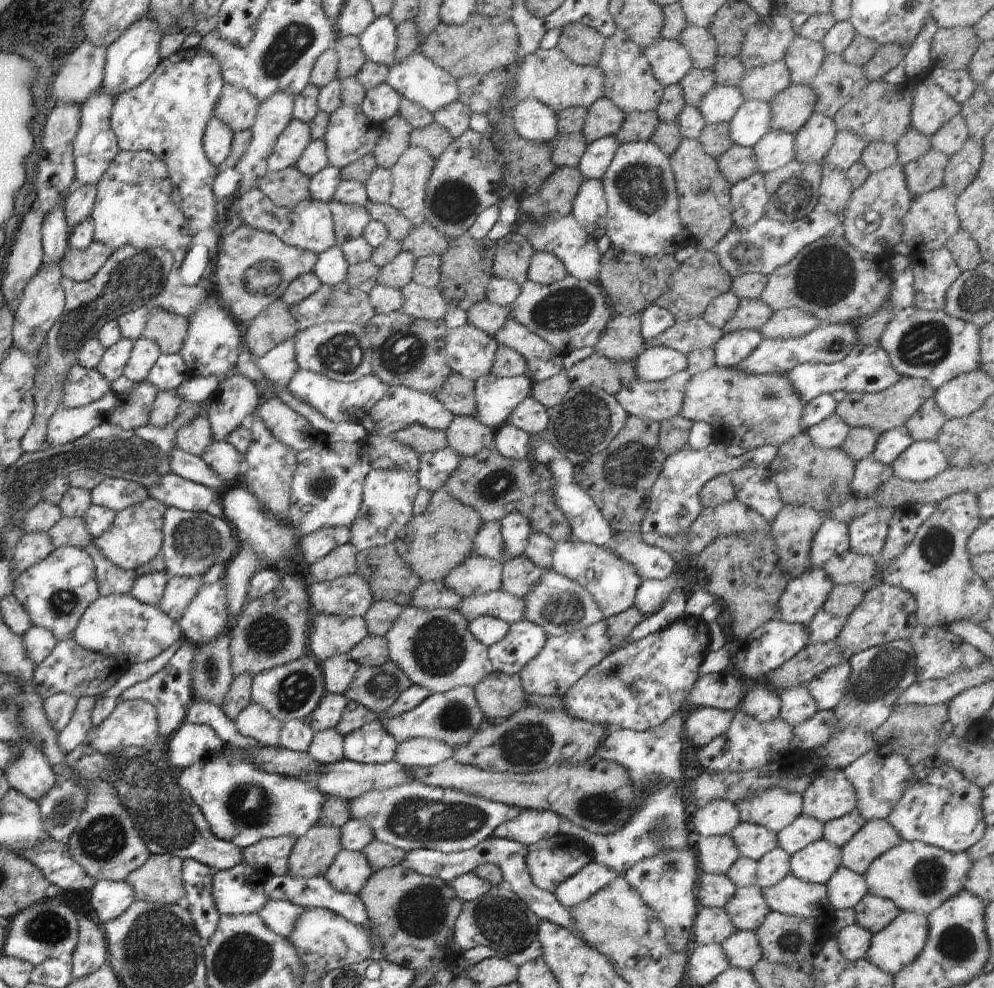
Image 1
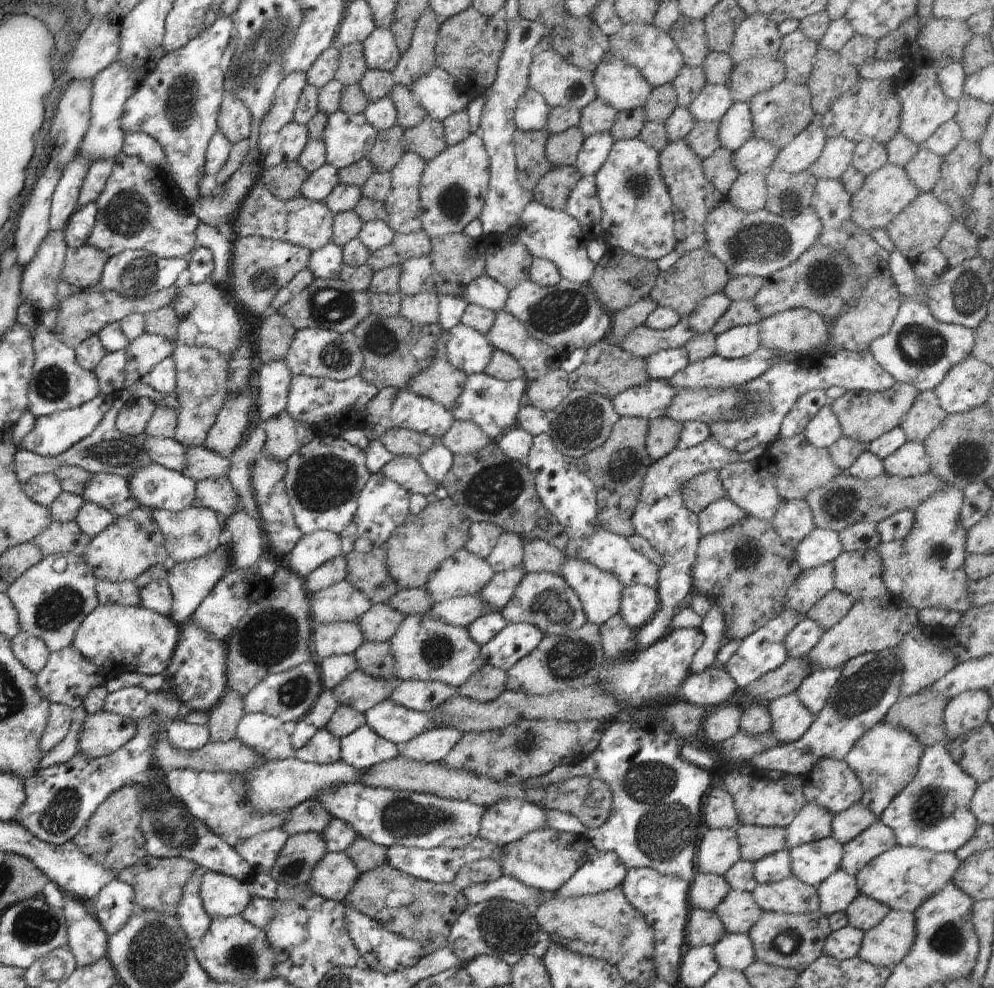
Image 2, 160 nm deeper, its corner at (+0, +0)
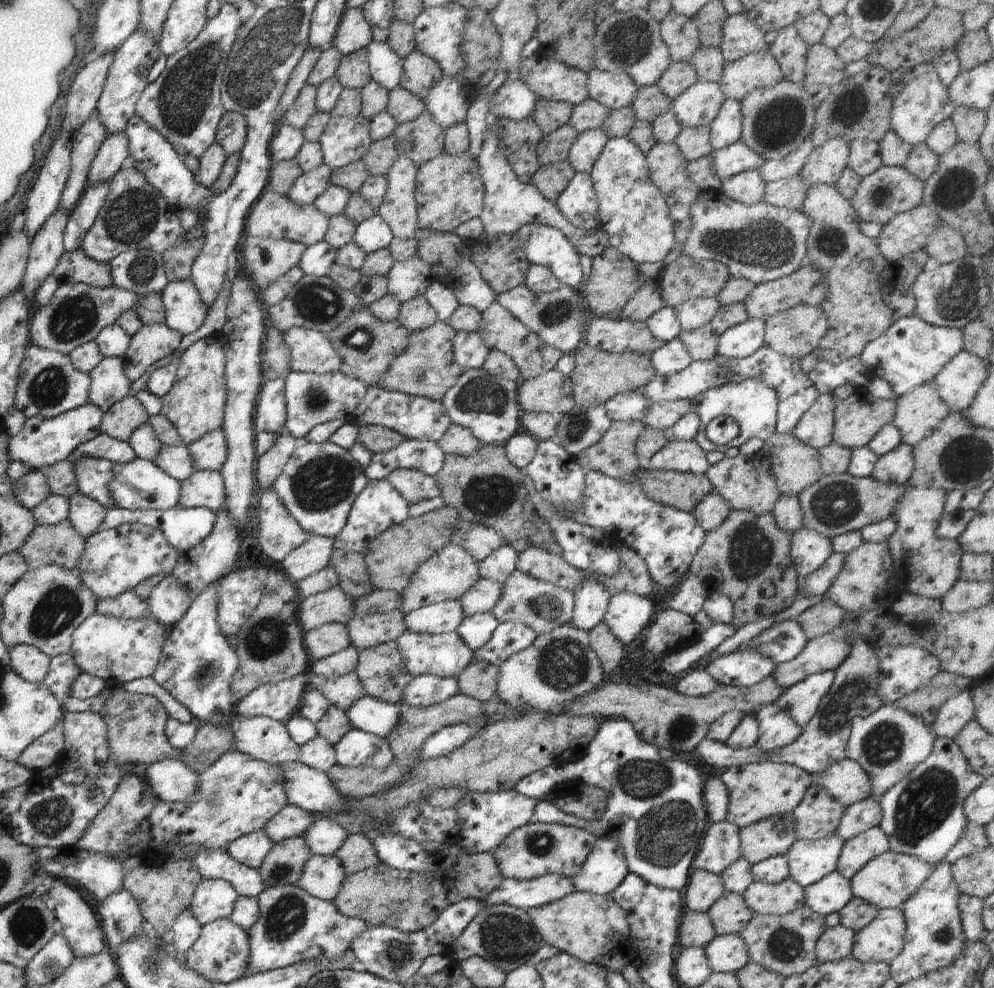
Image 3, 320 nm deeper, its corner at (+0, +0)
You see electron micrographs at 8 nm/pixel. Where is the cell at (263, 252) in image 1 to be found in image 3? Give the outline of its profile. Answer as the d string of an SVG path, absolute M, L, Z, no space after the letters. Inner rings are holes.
M246 236L242 256L244 256L244 270L246 276L250 277L255 284L256 291L260 296L262 290L272 281L285 275L292 267L296 267L300 262L302 253L305 251L304 244L286 239L277 239L272 237Z

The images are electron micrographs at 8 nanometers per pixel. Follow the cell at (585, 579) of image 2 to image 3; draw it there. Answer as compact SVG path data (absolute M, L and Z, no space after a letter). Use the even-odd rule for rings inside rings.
M592 578L583 581L573 593L572 618L567 625L575 629L591 631L603 621L612 595Z

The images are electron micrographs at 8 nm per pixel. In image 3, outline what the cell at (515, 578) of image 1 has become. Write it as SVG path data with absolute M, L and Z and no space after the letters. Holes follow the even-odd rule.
M478 579L458 599L466 617L476 613L490 613L500 598L503 584L488 580Z

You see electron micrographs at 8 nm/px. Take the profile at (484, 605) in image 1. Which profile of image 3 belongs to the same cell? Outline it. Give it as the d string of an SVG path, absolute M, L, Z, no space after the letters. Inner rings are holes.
M447 600L404 615L406 630L432 635L454 632L465 614L459 600Z

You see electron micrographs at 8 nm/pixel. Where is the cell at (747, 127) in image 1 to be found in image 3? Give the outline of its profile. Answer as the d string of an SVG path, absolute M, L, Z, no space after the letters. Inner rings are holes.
M726 99L709 129L710 144L713 149L721 149L740 141L743 131L741 101Z

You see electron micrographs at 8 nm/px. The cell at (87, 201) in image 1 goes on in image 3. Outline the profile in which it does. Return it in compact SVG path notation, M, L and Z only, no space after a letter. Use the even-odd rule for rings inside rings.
M125 131L108 133L89 166L87 186L110 181L122 169L122 162L129 156L129 140Z

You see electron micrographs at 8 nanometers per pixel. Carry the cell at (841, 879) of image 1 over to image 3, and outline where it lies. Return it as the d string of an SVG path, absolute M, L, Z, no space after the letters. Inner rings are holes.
M838 871L831 872L814 884L804 887L805 904L825 917L832 912L839 913L852 897L854 893L850 880Z

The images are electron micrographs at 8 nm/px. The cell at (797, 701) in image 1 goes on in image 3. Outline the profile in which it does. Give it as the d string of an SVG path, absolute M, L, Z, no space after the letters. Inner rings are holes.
M774 703L761 705L758 712L753 715L759 724L759 739L756 745L764 752L792 744L802 732L796 721Z

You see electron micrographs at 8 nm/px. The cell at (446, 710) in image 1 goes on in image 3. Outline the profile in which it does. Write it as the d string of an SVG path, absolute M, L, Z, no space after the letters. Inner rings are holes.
M362 695L345 710L349 723L377 737L385 736L398 724L400 704L384 702L370 695Z

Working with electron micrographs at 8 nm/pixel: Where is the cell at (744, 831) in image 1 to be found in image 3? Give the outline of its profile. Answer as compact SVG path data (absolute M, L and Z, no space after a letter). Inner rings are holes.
M793 813L769 816L739 829L741 856L751 865L770 857L787 855L798 839Z

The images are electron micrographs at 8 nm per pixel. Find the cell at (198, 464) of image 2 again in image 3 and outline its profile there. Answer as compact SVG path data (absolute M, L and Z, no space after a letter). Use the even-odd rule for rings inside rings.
M184 444L178 446L164 445L161 452L158 451L151 461L177 481L188 478L196 471L187 446Z

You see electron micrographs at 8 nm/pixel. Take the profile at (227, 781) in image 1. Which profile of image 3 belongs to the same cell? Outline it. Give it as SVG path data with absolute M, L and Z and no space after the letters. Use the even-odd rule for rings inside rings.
M162 759L149 764L144 780L158 799L166 802L188 800L196 790L198 773L178 759Z

